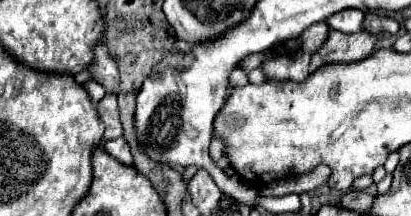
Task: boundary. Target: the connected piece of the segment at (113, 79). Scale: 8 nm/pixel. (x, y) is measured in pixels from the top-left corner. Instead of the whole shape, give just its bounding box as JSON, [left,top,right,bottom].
[89,39,119,93]

